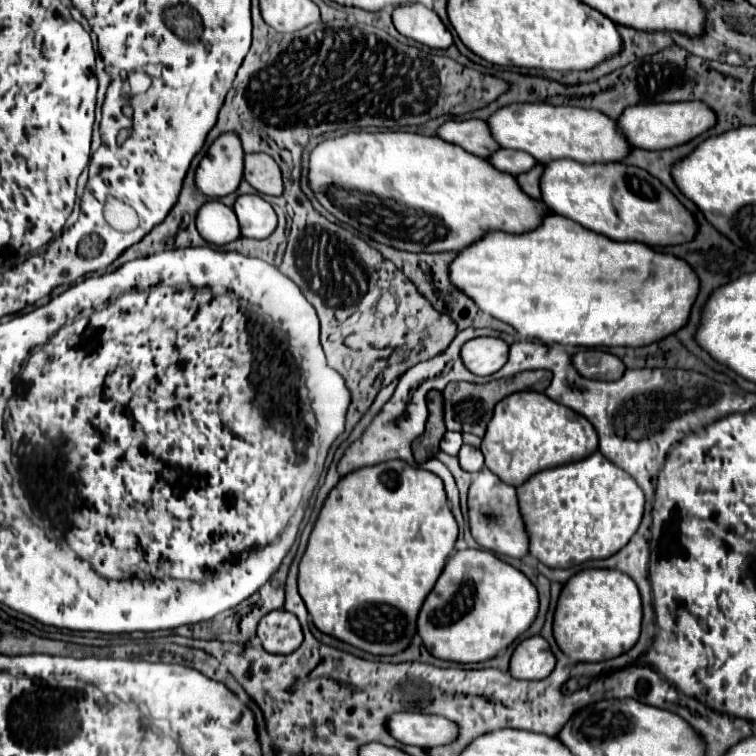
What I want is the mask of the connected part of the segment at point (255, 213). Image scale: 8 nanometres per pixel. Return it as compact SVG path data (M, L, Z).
M256 194L238 196L234 212L240 222L240 232L244 238L268 238L276 228L276 212L272 206Z

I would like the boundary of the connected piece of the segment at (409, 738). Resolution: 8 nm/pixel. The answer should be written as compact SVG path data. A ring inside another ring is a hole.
M396 712L386 720L388 732L402 744L434 748L456 738L458 726L442 716L420 712Z

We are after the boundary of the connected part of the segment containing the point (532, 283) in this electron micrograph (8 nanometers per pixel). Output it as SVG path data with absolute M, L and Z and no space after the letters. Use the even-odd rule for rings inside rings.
M548 214L542 218L540 226L524 232L524 234L508 234L508 232L500 232L500 230L490 230L486 232L478 244L470 244L468 248L462 248L456 252L456 258L448 264L448 278L450 284L454 284L454 288L458 288L462 294L466 294L472 302L476 302L476 306L490 314L492 318L510 324L520 336L528 338L528 340L540 340L544 344L564 344L564 346L586 346L586 348L594 348L594 346L646 346L652 344L672 332L676 332L678 328L682 328L688 320L690 308L694 304L694 298L698 294L698 276L694 274L694 270L684 262L678 260L674 256L668 254L668 260L654 260L658 256L658 252L654 252L650 246L640 244L640 242L614 242L606 236L600 236L596 232L586 230L584 226L558 216L558 214ZM652 264L654 264L654 272L656 276L652 276Z

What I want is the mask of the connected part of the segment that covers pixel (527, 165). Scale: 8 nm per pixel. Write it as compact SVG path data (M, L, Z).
M498 148L496 154L492 154L488 158L488 162L492 166L496 166L500 172L506 172L512 176L528 172L536 164L536 160L530 154L524 154L518 150L508 150L508 148Z

